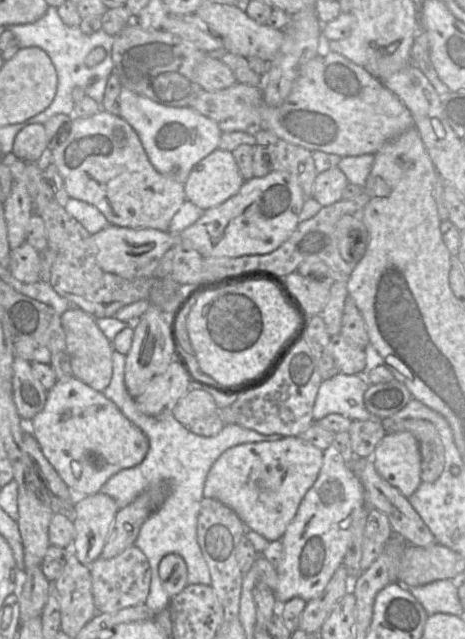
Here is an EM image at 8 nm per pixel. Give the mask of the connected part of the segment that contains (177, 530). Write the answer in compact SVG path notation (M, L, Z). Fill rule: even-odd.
M113 349L111 359L111 381L102 393L118 407L126 418L142 430L148 438L149 448L146 456L138 465L118 471L106 481L100 492L111 496L118 508L122 508L148 488L162 484L167 486L163 502L142 524L134 543L149 561L151 580L145 604L156 615L168 607L171 599L164 590L158 573L159 563L165 555L175 553L183 558L187 567L188 584L211 584L209 568L197 541L197 517L203 499L206 476L213 463L231 447L243 443L278 441L284 436L281 434L264 435L238 424L224 424L218 434L205 437L192 433L188 427L176 420L172 413L157 417L145 415L137 408L135 399L129 394L124 383L126 356Z

